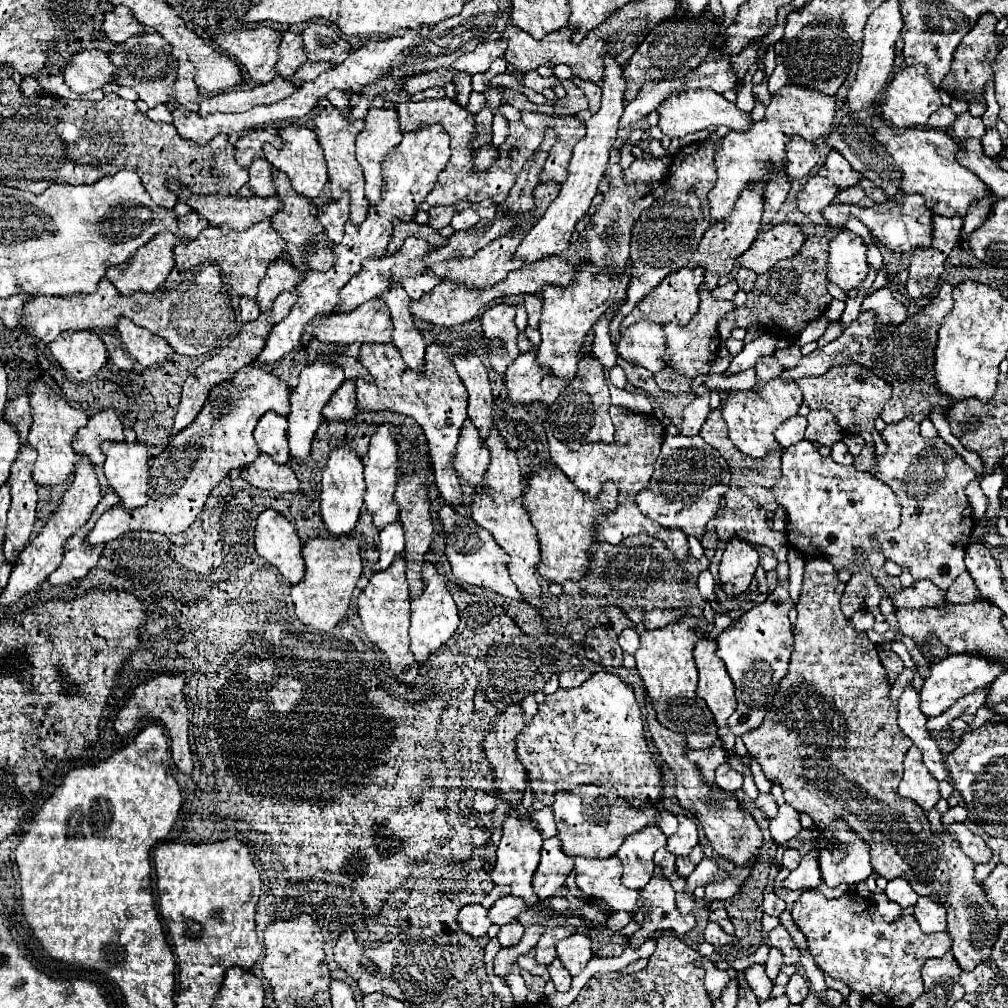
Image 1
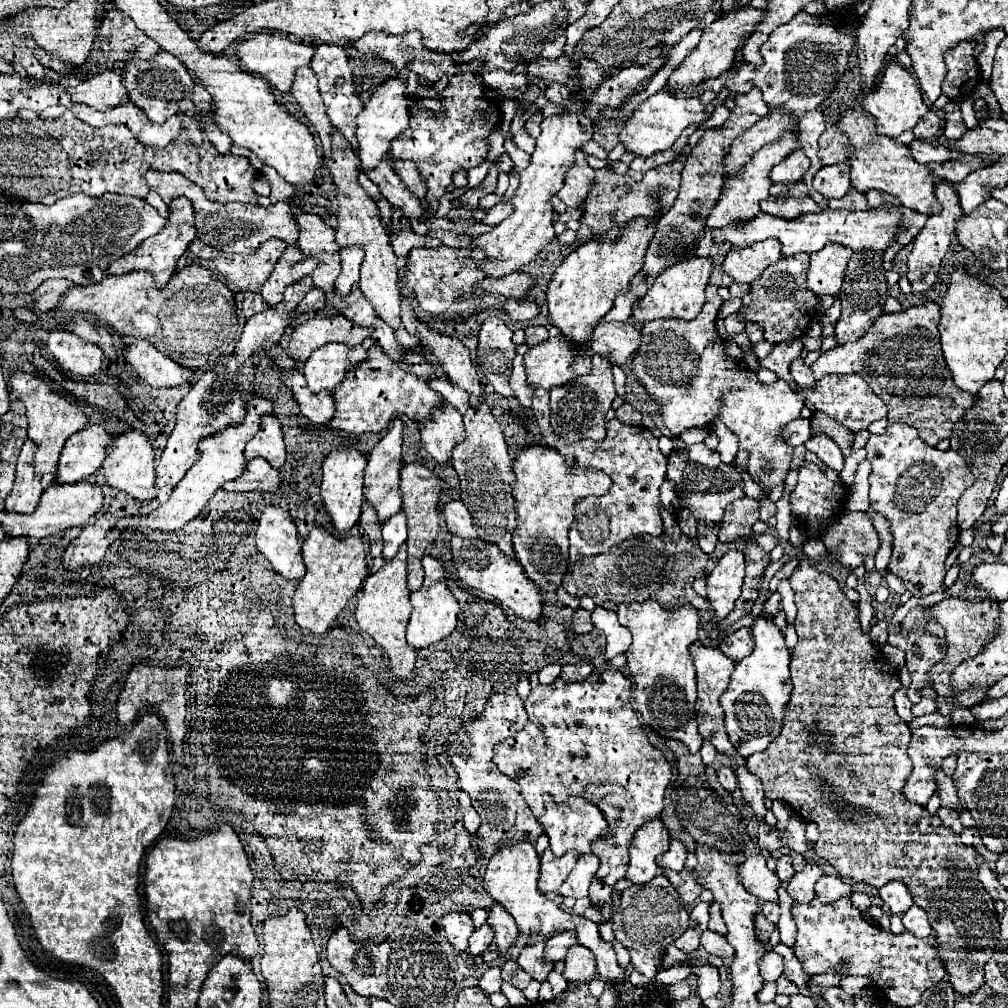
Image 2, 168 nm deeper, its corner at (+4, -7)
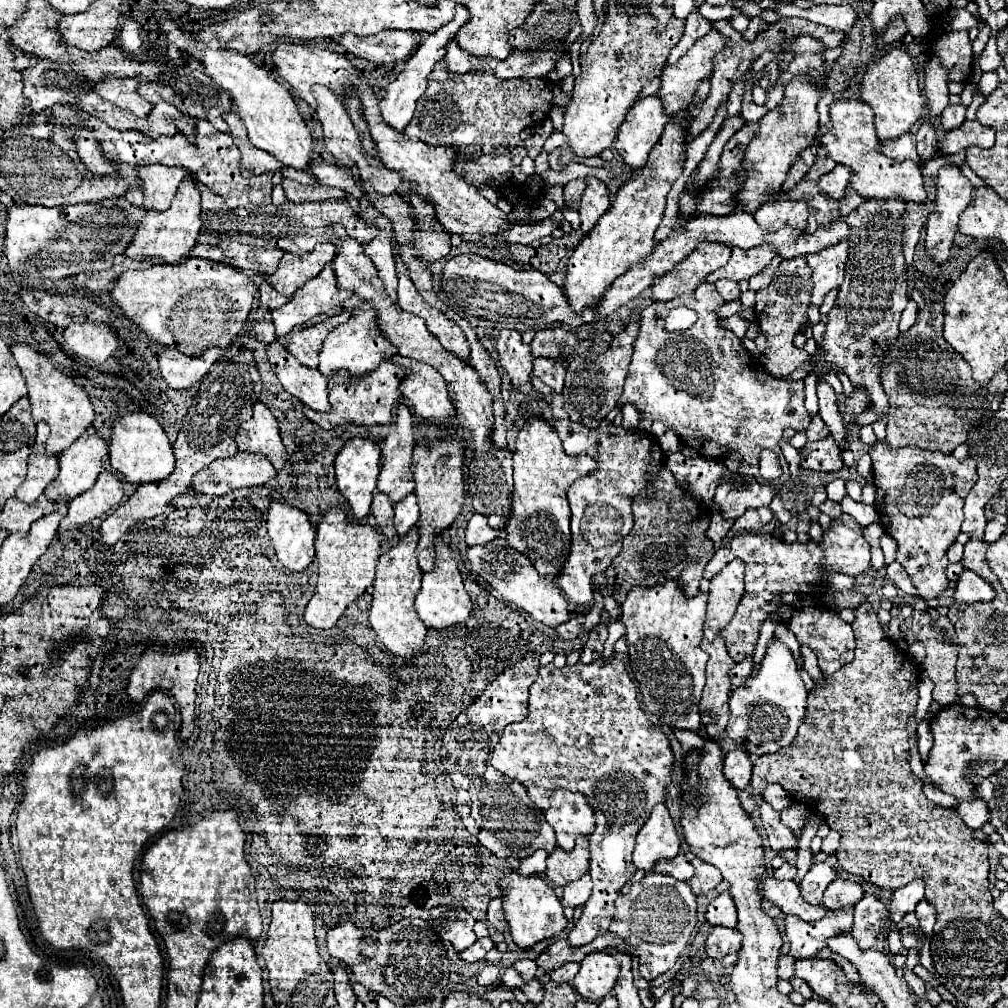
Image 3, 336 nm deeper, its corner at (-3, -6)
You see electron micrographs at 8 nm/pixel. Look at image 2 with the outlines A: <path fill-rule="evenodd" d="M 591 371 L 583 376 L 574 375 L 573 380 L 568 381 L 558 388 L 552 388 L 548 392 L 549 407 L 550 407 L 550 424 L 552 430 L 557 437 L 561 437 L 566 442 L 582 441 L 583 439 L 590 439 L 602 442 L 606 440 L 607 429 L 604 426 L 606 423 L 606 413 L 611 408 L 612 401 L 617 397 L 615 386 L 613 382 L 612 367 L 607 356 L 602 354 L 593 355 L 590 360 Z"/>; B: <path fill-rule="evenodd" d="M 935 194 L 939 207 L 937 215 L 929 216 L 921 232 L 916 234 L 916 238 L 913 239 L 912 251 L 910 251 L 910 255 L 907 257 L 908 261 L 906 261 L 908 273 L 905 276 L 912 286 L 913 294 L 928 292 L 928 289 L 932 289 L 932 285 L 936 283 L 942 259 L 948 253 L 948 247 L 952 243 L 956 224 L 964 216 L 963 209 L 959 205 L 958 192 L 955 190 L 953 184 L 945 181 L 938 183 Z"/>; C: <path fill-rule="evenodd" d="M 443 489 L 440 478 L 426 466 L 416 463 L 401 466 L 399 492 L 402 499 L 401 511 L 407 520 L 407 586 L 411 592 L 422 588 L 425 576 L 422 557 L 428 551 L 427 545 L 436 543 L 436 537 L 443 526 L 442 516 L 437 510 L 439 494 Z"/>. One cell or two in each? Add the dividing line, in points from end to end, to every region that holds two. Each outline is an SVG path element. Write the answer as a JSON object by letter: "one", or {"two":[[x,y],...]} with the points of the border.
{"A":"one","B":"one","C":"one"}

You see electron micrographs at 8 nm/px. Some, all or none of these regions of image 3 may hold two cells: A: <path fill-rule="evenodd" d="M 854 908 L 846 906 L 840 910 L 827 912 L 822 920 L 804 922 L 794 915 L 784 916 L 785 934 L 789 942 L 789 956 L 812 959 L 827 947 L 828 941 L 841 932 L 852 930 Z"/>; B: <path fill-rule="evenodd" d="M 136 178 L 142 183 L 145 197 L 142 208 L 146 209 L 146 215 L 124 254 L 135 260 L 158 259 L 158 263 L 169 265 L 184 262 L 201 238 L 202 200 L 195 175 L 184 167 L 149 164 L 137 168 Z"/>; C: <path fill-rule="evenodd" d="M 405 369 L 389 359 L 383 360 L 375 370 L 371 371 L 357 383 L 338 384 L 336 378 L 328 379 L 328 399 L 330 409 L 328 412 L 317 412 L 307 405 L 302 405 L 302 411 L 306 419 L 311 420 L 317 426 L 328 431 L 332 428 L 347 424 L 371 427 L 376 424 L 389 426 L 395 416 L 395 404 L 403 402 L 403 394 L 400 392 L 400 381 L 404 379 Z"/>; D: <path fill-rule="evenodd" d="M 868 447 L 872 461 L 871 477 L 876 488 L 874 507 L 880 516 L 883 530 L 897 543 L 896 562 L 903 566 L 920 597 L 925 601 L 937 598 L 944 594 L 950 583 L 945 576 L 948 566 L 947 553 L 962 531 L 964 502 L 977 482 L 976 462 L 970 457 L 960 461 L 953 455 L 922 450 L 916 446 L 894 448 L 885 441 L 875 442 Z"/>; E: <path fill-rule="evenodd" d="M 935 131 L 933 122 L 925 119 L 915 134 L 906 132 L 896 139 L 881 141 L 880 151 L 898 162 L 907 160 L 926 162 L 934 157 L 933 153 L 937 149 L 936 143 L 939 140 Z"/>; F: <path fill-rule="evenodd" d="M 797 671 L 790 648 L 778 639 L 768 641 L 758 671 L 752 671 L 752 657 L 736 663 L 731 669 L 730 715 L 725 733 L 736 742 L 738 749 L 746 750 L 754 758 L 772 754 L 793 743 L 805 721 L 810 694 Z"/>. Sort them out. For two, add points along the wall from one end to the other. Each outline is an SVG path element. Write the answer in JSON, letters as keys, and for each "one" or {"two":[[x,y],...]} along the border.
{"A":"one","B":{"two":[[191,174],[178,184],[167,208],[164,210],[146,211]]},"C":"one","D":"one","E":{"two":[[914,134],[915,150],[922,159]]},"F":{"two":[[753,673],[742,683],[730,693]]}}

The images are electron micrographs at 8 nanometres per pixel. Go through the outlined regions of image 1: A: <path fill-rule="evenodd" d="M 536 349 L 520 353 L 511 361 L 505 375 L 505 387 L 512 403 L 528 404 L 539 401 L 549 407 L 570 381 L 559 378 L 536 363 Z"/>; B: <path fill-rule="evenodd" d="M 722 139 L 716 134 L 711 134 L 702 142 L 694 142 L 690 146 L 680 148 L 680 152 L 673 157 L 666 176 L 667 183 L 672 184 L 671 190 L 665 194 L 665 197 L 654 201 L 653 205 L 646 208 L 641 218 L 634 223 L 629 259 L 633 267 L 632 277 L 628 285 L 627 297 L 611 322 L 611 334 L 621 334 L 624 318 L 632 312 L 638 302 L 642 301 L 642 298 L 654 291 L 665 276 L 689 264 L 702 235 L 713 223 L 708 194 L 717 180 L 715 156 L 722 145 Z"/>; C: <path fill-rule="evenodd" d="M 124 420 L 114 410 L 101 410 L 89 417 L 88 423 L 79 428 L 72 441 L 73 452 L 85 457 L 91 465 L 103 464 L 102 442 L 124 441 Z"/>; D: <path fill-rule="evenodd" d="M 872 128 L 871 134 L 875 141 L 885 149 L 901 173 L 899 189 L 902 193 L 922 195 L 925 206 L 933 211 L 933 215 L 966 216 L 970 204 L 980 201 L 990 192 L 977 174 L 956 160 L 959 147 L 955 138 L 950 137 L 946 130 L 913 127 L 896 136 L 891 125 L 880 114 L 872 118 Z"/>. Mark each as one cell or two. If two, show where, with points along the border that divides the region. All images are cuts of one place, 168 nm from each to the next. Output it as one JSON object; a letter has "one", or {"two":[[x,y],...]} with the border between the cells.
{"A":"one","B":"one","C":"one","D":"one"}

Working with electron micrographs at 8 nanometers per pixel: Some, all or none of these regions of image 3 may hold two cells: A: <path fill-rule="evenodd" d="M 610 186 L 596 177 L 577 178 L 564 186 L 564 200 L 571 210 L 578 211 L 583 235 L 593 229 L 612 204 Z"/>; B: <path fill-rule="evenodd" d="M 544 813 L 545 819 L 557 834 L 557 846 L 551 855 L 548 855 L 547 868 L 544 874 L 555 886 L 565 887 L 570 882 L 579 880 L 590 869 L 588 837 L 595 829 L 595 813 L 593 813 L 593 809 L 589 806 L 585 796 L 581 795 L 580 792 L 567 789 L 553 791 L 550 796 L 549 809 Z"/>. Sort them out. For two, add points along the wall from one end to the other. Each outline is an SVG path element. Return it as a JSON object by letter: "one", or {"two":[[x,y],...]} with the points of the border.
{"A":{"two":[[584,178],[585,186],[580,197],[578,211]]},"B":{"two":[[588,836],[581,834],[575,840],[574,846],[569,850],[557,846]]}}

